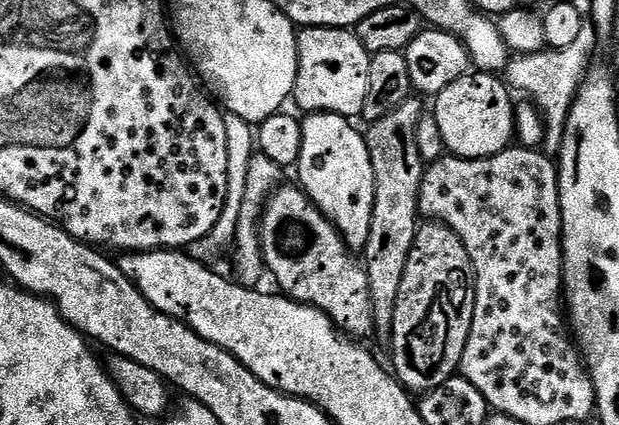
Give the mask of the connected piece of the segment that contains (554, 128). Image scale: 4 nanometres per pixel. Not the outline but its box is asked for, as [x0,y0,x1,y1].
[504,24,600,151]

